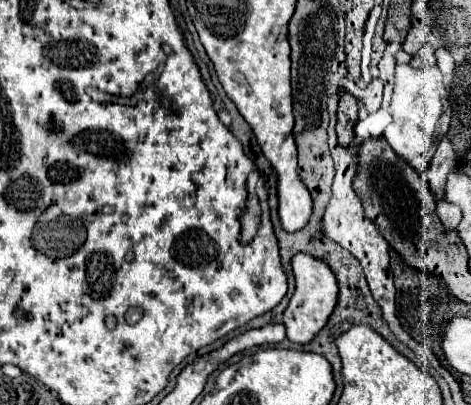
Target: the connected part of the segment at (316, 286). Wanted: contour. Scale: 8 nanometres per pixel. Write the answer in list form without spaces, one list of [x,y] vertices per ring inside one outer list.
[[[298,253],[292,259],[294,275],[296,275],[296,291],[284,311],[284,325],[286,335],[294,343],[308,343],[314,339],[314,335],[328,323],[328,317],[332,315],[336,303],[338,303],[338,281],[328,263],[322,259],[316,259],[308,253]]]

